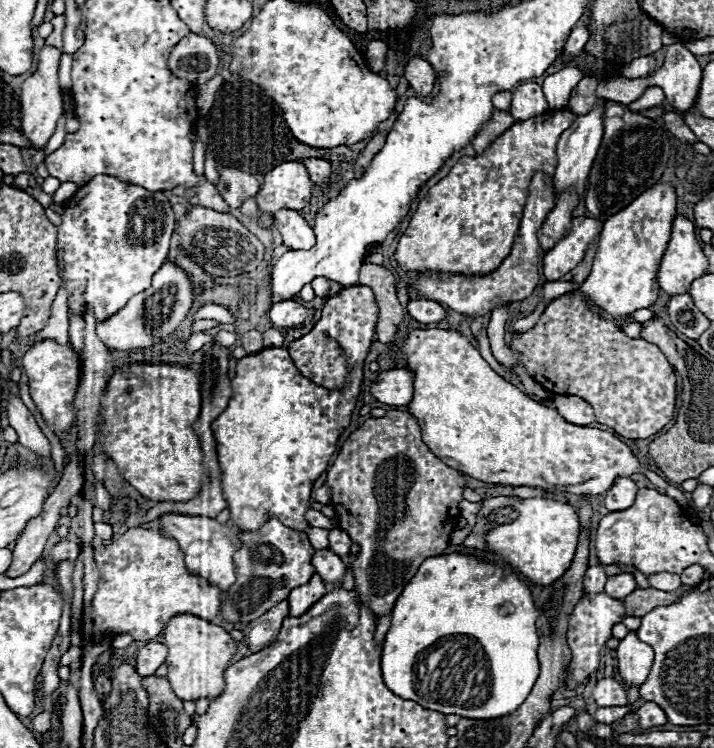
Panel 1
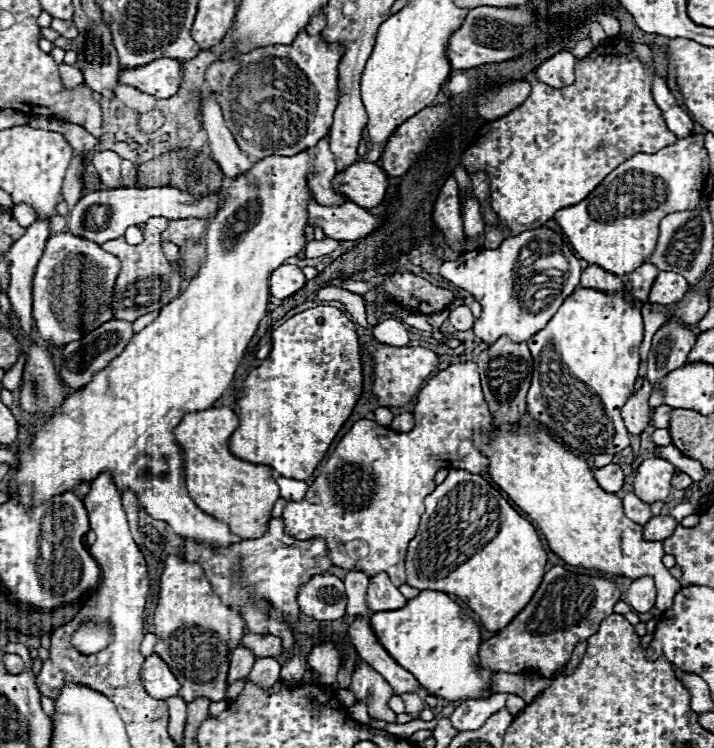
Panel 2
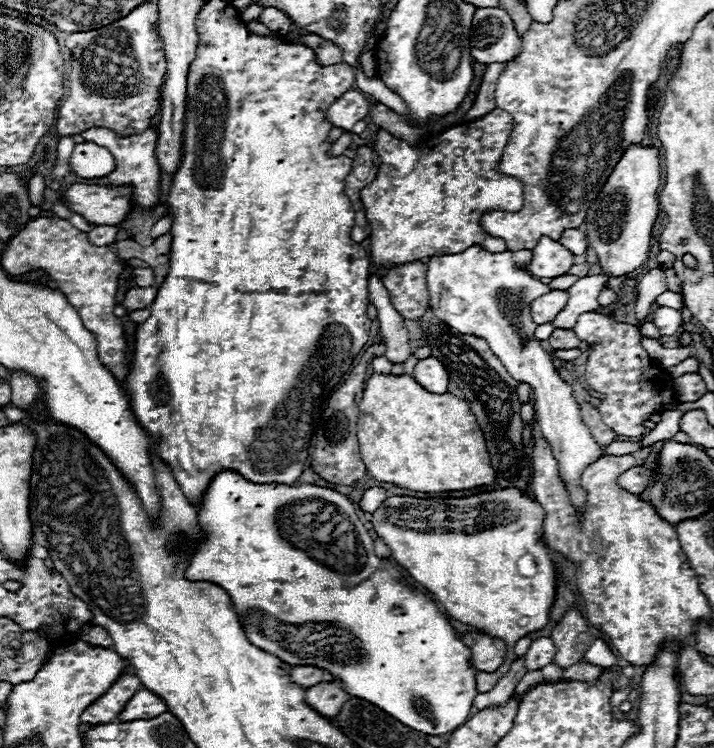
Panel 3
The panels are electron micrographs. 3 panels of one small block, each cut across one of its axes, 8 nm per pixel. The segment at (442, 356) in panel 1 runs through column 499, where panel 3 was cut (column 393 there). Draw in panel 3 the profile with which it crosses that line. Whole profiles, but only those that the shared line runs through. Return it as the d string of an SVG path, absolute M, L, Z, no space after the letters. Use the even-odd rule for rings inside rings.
M372 372L366 380L360 400L358 416L358 446L360 458L372 478L390 482L400 488L416 492L448 492L470 490L478 486L494 486L494 470L490 466L490 454L484 432L476 422L470 406L454 394L430 394L408 374L378 374Z

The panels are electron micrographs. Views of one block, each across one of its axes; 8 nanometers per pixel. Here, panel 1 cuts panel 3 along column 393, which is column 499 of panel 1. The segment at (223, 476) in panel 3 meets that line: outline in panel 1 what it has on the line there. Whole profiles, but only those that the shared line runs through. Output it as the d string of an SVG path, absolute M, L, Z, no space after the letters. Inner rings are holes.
M452 552L452 554L436 556L436 558L426 558L424 564L420 566L420 570L416 572L416 576L408 582L408 586L404 586L400 598L394 604L392 626L386 634L381 655L381 671L384 674L384 682L400 698L414 700L420 706L442 712L442 714L458 714L462 718L498 718L498 716L510 714L512 710L516 710L516 706L520 706L520 702L524 702L524 698L530 694L530 690L532 690L532 686L538 678L536 618L538 618L538 610L534 606L532 594L530 594L528 586L512 570L502 568L500 564L494 564L490 560L482 560L478 556L462 554L462 552Z

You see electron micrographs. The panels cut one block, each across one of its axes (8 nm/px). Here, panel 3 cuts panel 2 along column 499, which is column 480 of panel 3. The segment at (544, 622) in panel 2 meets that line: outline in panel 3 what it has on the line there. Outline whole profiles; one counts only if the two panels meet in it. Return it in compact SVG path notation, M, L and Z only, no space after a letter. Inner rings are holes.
M468 632L460 636L464 644L472 650L472 666L478 672L494 672L502 666L508 652L506 644L484 632Z

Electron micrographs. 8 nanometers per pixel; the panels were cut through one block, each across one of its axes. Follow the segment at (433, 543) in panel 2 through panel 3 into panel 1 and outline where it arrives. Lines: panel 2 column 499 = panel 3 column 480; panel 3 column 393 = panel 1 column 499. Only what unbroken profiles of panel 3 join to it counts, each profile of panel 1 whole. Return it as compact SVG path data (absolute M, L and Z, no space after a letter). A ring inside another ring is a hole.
M498 496L486 500L482 510L478 512L478 520L472 532L486 534L486 540L496 558L502 558L518 568L534 584L548 586L556 578L560 578L560 574L564 574L564 570L568 570L568 566L572 564L580 532L580 520L570 502L542 496Z

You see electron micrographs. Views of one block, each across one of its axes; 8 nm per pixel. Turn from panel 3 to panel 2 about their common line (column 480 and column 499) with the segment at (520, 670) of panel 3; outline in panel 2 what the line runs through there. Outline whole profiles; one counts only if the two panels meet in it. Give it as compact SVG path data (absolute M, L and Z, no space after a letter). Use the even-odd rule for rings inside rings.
M492 694L488 698L478 700L464 700L454 714L450 716L450 722L456 730L478 730L496 710L504 708L506 694Z

